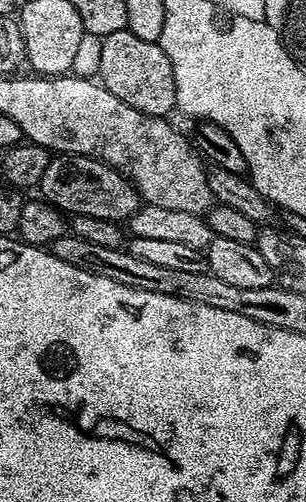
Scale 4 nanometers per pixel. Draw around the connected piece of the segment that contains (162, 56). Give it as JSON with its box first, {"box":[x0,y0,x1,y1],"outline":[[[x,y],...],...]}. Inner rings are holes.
{"box":[96,28,176,117],"outline":[[[123,28],[103,37],[99,44],[100,57],[96,60],[96,68],[100,71],[98,80],[110,94],[126,102],[127,106],[151,116],[167,117],[168,111],[176,108],[174,66],[160,43],[145,42]]]}

